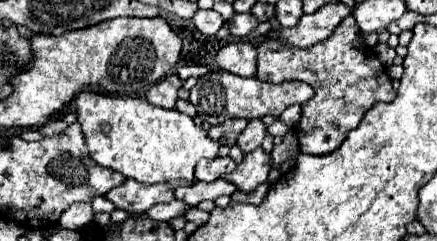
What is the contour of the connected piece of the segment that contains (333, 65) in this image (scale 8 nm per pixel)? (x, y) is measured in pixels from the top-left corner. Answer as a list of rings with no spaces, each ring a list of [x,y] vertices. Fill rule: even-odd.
[[[347,16],[335,32],[323,40],[323,44],[313,44],[311,48],[289,48],[279,40],[265,40],[257,46],[257,78],[263,82],[285,82],[285,80],[303,80],[313,90],[315,96],[303,104],[301,120],[295,128],[295,136],[299,140],[299,150],[303,154],[329,154],[339,148],[339,144],[345,140],[347,132],[357,128],[363,114],[377,102],[391,102],[397,92],[391,86],[391,78],[383,64],[379,62],[377,54],[371,48],[365,48],[359,42],[359,26],[355,24],[353,16]]]

